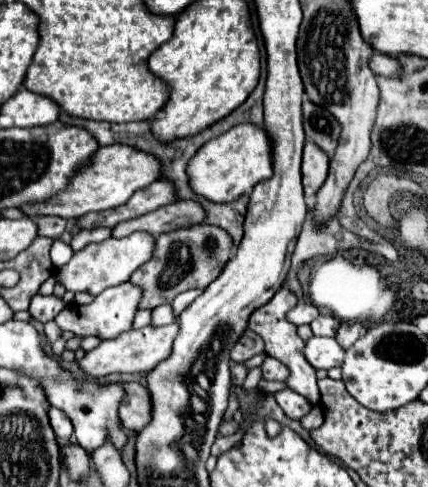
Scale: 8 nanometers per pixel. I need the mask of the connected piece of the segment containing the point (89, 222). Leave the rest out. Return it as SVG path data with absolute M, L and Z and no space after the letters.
M153 182L141 190L137 190L125 204L113 208L113 210L103 210L103 212L89 212L85 216L81 216L77 220L77 226L81 230L89 230L89 228L113 228L115 224L123 222L123 220L131 220L135 216L143 216L147 212L153 212L159 206L165 206L169 202L175 202L175 198L171 198L171 186L167 186L167 182Z

